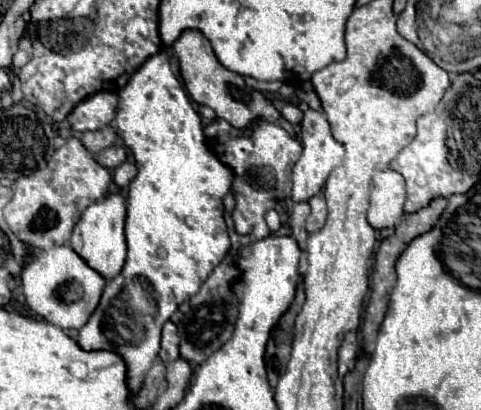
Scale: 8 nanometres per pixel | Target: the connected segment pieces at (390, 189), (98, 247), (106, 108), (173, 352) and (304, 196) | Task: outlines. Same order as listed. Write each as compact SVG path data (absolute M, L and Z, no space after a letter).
M384 170L370 188L368 222L372 228L394 228L404 214L404 178L394 170Z
M110 194L104 200L88 206L72 230L70 248L78 256L82 256L90 268L98 270L98 274L102 274L106 280L118 276L122 272L122 266L124 266L124 258L126 258L126 242L122 236L124 218L126 218L124 198L120 194Z
M98 92L84 98L66 120L74 132L100 130L116 118L116 106L118 96L114 92Z
M168 320L164 326L162 326L162 342L160 342L160 348L162 348L162 354L166 360L176 360L180 354L178 354L178 346L180 346L180 336L178 336L178 328Z
M316 110L304 112L304 120L300 122L300 142L302 142L302 154L298 162L292 166L292 200L308 200L316 196L324 188L330 172L340 164L344 156L344 146L332 138L324 114Z

